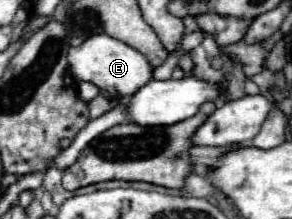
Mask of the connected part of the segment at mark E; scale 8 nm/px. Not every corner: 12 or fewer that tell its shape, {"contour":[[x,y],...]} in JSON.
{"contour":[[94,34],[68,48],[68,70],[112,96],[152,80],[128,44]]}

